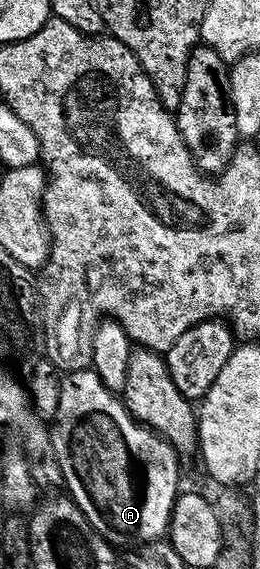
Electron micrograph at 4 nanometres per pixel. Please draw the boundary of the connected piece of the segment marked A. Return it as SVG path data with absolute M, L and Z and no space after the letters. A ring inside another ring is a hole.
M75 369L66 372L61 377L61 386L59 387L59 407L57 414L53 416L51 422L51 432L53 442L55 443L55 456L59 458L59 467L63 471L63 479L65 480L64 488L67 490L68 496L72 497L73 502L79 507L79 511L83 511L83 515L87 519L87 523L91 523L91 527L95 527L95 531L99 531L103 535L103 539L114 547L134 547L145 544L151 540L159 540L164 538L169 532L169 520L173 514L173 504L177 502L181 485L181 469L177 466L179 454L164 437L157 436L151 429L146 429L140 421L134 419L129 412L125 410L124 400L118 394L112 393L106 385L99 379L99 375L94 369Z

